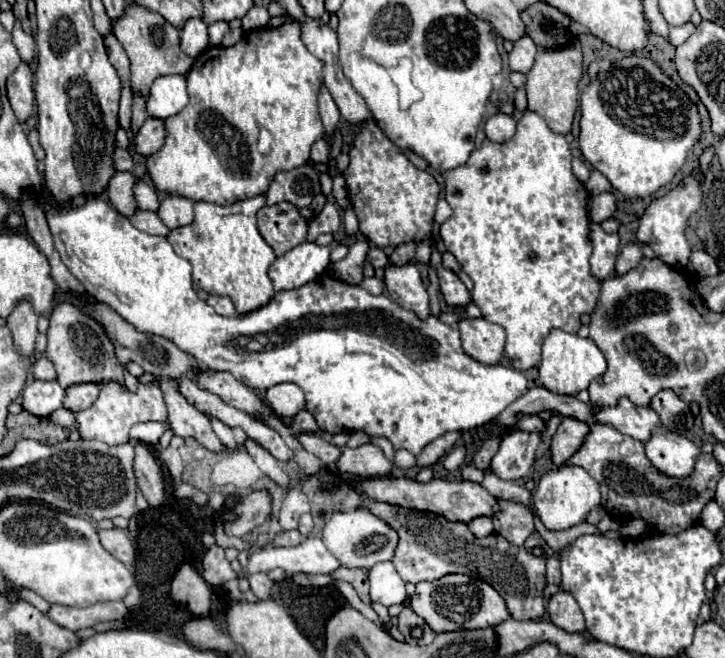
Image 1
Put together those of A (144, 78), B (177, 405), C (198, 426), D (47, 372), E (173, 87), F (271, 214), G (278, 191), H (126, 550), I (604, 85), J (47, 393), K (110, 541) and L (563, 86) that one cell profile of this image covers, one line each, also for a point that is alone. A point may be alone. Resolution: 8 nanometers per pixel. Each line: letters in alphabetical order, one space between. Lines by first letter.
A
B C
D
E
F
G
H K
I
J
L

